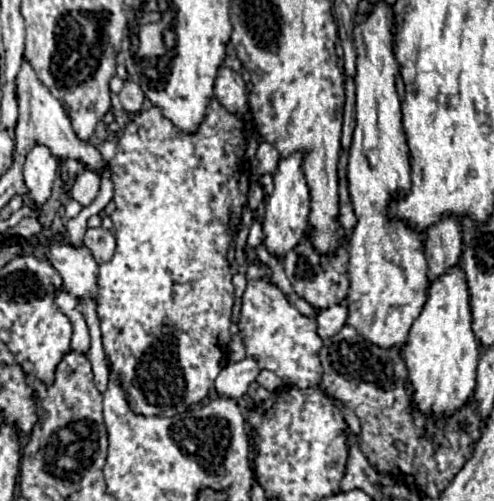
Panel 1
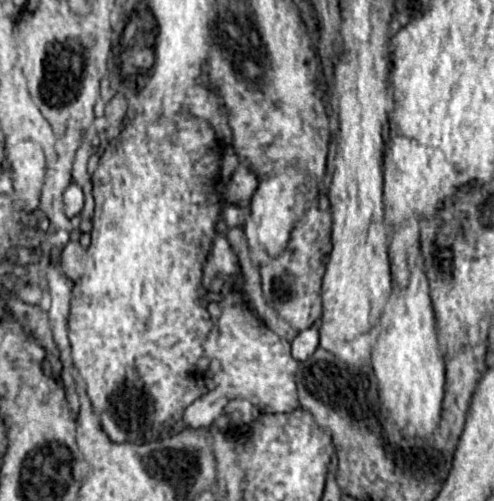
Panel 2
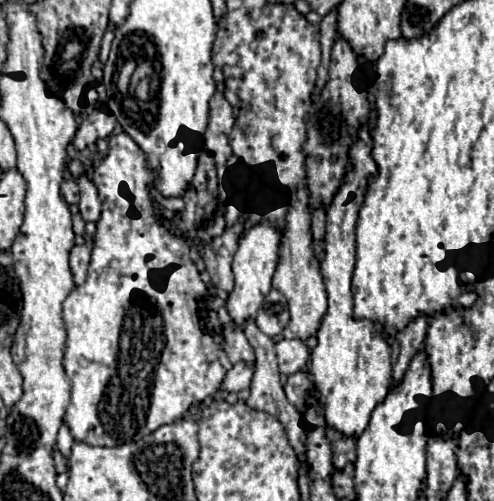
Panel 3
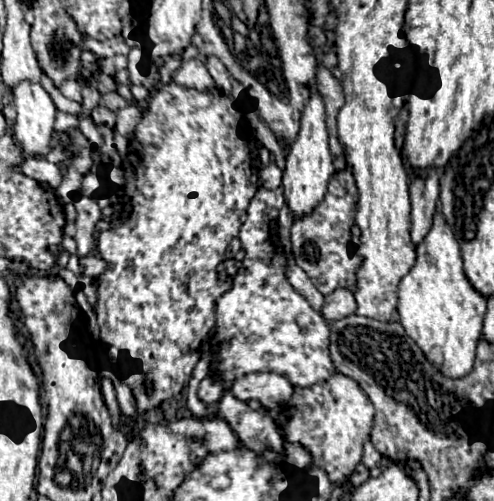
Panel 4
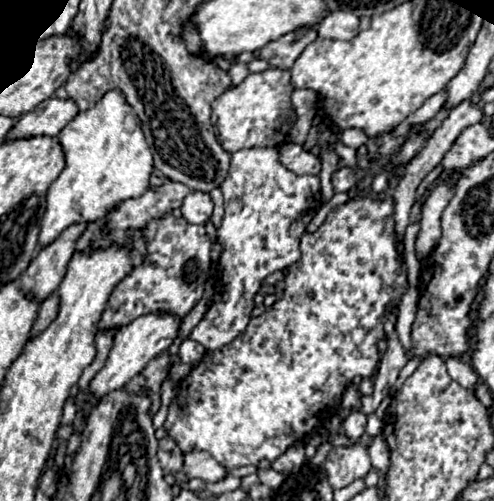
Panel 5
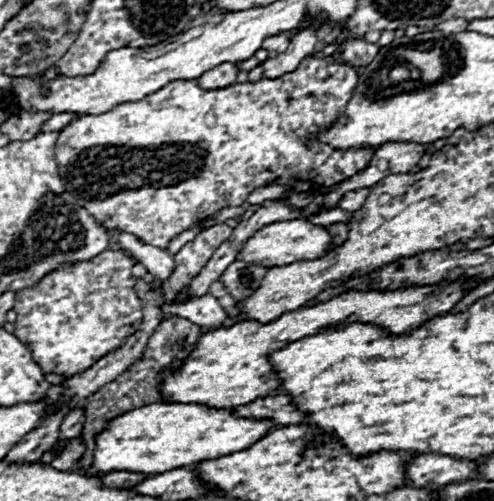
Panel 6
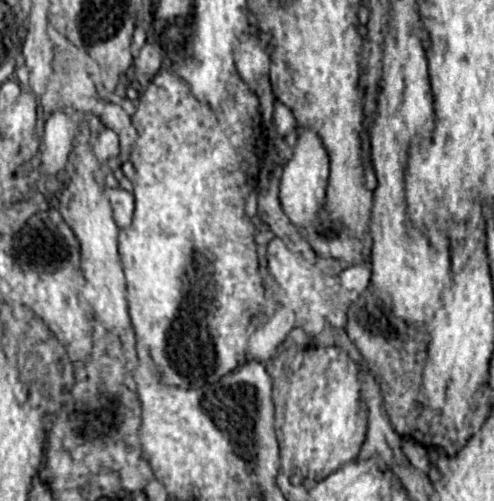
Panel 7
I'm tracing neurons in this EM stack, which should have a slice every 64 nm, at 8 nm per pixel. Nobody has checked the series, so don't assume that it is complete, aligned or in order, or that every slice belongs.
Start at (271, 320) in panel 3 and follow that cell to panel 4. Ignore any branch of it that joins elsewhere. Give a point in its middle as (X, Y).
(321, 245)

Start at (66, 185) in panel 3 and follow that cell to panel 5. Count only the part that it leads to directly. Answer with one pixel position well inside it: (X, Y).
(355, 423)

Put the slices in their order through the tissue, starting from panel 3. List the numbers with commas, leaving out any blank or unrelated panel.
3, 6, 7, 1, 2, 4, 5

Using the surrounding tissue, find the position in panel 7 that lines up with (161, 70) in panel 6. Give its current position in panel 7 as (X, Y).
(106, 264)

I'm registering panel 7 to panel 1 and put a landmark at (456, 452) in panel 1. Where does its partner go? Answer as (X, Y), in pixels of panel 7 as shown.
(473, 411)

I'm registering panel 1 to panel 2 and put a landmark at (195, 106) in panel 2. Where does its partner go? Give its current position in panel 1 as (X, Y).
(219, 86)

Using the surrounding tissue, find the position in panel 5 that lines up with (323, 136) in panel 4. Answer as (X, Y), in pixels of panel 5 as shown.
(114, 354)

